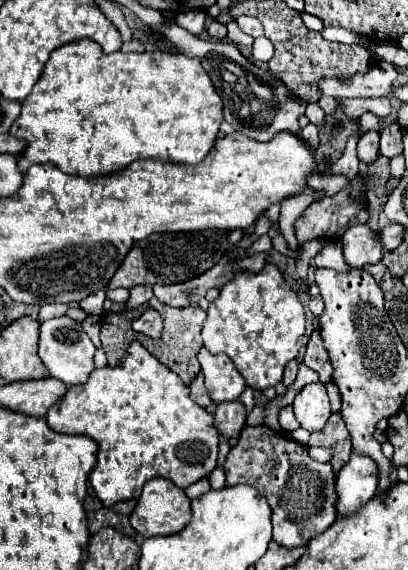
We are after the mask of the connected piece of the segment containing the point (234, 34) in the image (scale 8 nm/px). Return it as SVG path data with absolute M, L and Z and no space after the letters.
M228 21L226 23L226 29L228 29L228 41L230 43L242 43L242 45L248 45L248 47L252 47L252 43L254 43L254 39L250 37L250 35L246 35L246 33L242 33L240 31L240 27L236 25L236 21Z

